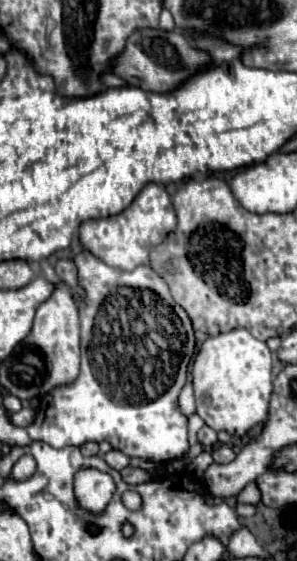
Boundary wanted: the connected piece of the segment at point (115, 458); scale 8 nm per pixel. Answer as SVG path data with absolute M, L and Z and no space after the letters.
M108 451L106 455L104 455L104 459L106 459L106 463L110 465L110 467L114 467L116 471L120 471L120 469L124 469L124 467L128 467L130 465L130 459L126 457L126 455L122 455L120 451Z

